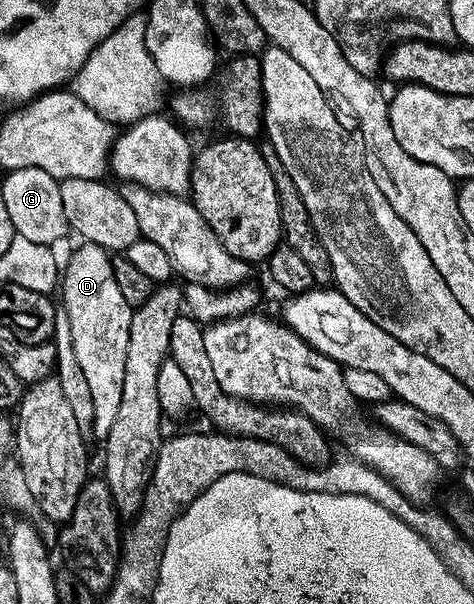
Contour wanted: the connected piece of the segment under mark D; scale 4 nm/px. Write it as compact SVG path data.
M81 242L67 259L64 265L64 271L62 273L62 305L60 301L60 307L64 309L63 316L70 323L70 325L76 325L76 347L74 349L74 354L77 356L78 363L82 367L82 372L86 375L87 386L90 387L90 395L93 396L93 415L94 428L96 427L98 433L103 435L107 433L110 423L114 421L114 415L118 411L118 403L121 399L121 383L124 378L124 363L126 361L126 343L128 342L128 332L130 331L131 315L133 313L133 308L128 305L125 296L122 295L121 288L118 287L116 279L114 279L114 271L112 270L112 260L107 253L107 250L104 250L98 247L97 244L90 244L88 242Z

